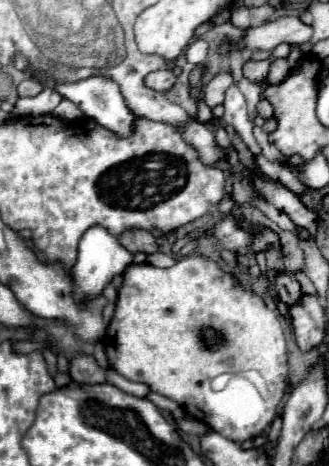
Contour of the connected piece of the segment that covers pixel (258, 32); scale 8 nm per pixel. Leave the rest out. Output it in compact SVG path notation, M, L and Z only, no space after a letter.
M280 17L272 23L264 23L260 27L250 27L246 29L244 39L238 39L234 43L230 41L222 41L218 45L218 53L230 53L234 49L264 49L264 51L274 51L274 47L278 47L280 43L294 43L300 45L302 49L310 51L312 43L312 27L302 23L300 17Z

